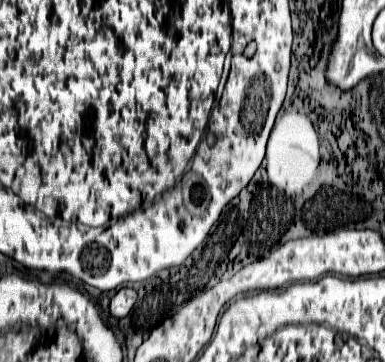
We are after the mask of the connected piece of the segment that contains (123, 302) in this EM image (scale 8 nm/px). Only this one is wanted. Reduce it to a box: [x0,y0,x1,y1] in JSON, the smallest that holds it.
[110,287,136,317]

